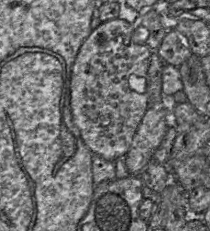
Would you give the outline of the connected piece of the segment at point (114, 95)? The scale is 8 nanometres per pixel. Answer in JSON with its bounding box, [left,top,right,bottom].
[71,18,152,161]

